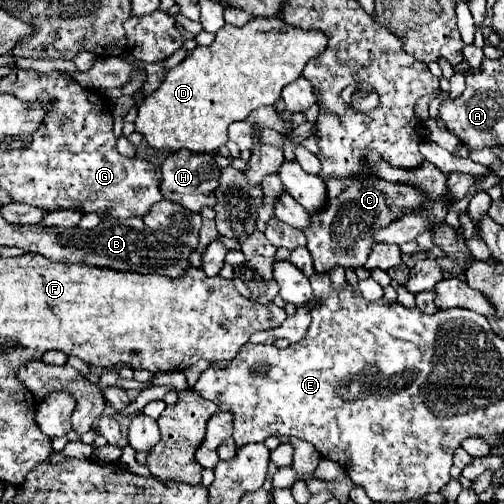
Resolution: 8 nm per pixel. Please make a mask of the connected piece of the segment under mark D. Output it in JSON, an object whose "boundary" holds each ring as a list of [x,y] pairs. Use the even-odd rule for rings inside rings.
{"boundary":[[[278,16],[272,18],[252,18],[244,26],[226,24],[214,38],[214,42],[206,48],[194,48],[188,56],[174,66],[166,76],[160,88],[146,96],[146,100],[138,108],[136,130],[144,134],[148,144],[156,150],[176,152],[180,148],[192,152],[214,152],[218,146],[226,144],[228,124],[236,120],[244,120],[258,106],[272,106],[286,84],[294,82],[304,66],[316,58],[328,46],[328,38],[320,30],[304,30],[298,26],[290,26]]]}

